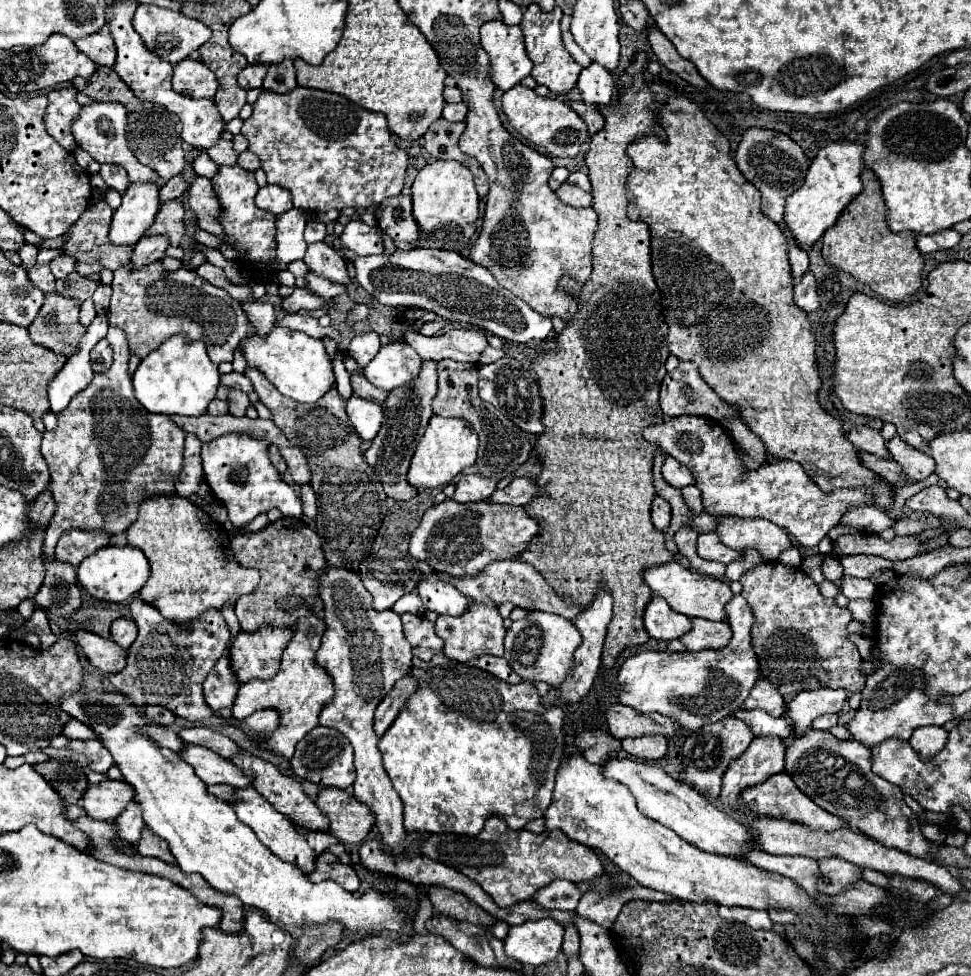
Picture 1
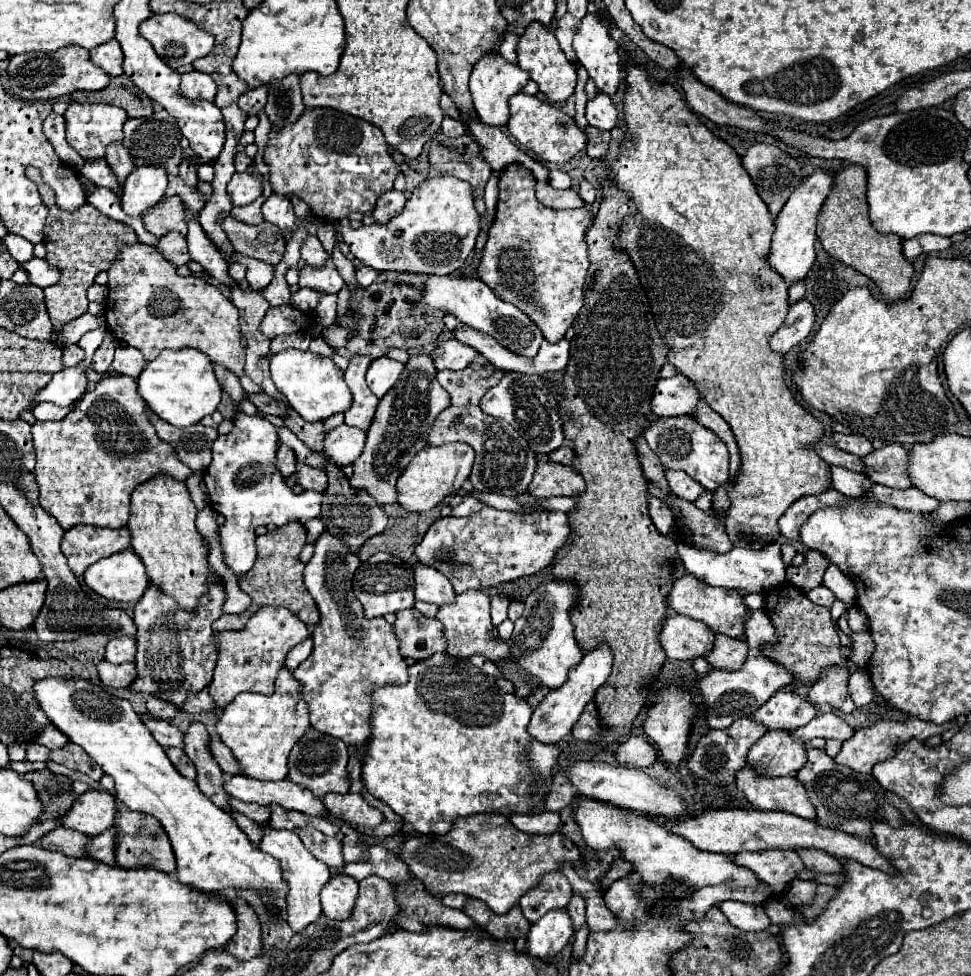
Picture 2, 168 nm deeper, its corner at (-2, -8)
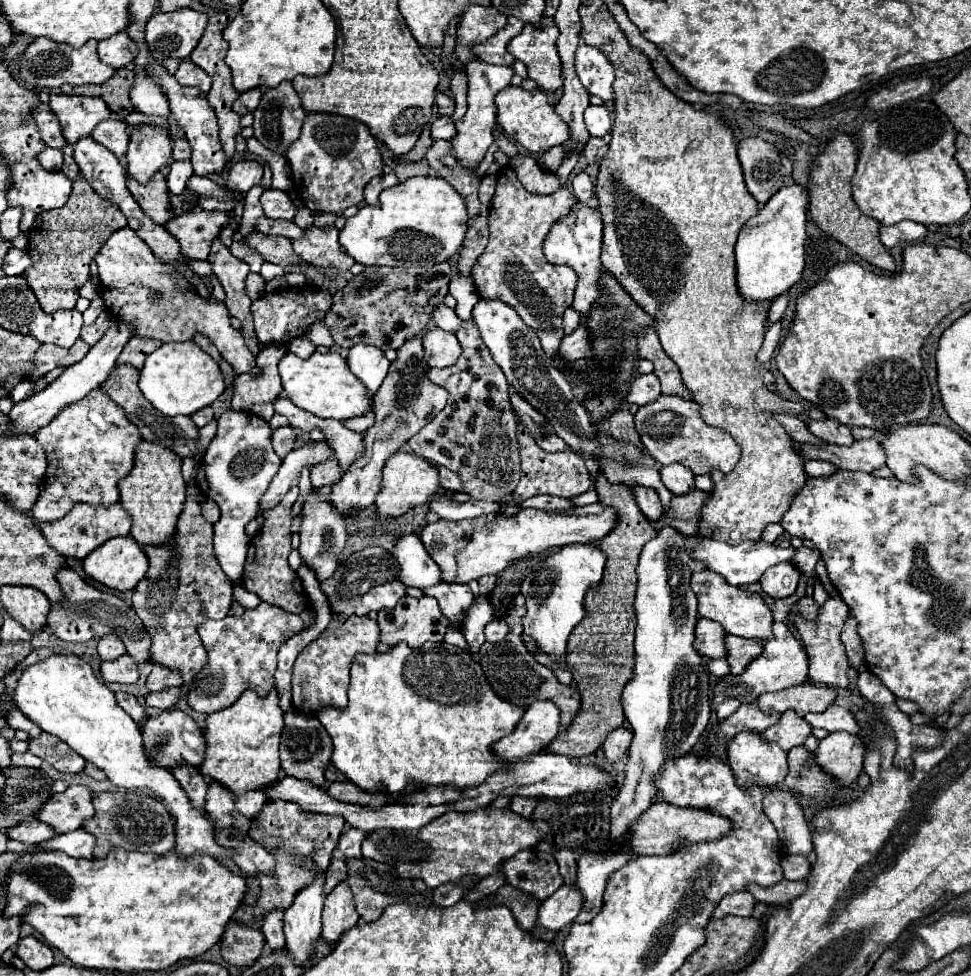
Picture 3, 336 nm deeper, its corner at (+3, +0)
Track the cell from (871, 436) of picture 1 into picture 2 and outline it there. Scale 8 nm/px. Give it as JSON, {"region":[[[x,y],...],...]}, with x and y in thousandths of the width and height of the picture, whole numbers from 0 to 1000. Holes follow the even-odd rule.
{"region":[[[858,445],[860,451],[860,459],[881,465],[881,467],[893,467],[895,463],[899,463],[897,451],[893,451],[891,447],[881,447],[881,445]]]}

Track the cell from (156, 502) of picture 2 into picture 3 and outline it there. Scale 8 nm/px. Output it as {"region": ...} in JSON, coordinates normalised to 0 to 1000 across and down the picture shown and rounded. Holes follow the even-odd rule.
{"region":[[[146,453],[140,459],[136,484],[124,492],[124,516],[136,531],[134,549],[148,559],[175,557],[181,551],[183,531],[192,514],[192,494],[185,484],[187,471],[167,457]]]}

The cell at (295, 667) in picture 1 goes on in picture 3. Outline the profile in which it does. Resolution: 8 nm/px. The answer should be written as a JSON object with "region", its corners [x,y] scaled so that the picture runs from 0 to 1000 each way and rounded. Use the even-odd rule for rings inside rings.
{"region":[[[282,703],[274,715],[268,715],[262,707],[251,707],[247,715],[216,734],[212,734],[212,758],[214,773],[206,783],[206,791],[214,797],[229,801],[241,814],[264,809],[282,801],[288,795],[286,762],[292,746],[292,727],[288,725],[286,705]]]}

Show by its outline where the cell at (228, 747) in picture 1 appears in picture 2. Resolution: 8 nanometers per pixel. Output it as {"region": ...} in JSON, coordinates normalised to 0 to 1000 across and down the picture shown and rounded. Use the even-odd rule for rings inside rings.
{"region":[[[145,732],[145,736],[147,736],[147,742],[151,742],[151,746],[156,748],[158,756],[160,756],[168,766],[172,766],[172,764],[188,766],[188,752],[186,752],[180,744],[176,744],[176,742],[170,740],[170,738],[156,736],[156,734],[151,734],[151,732]]]}

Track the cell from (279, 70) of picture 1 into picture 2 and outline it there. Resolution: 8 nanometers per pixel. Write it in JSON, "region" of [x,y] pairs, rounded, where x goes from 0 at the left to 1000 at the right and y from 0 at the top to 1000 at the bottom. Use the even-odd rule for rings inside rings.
{"region":[[[300,76],[291,82],[283,82],[277,86],[277,102],[273,107],[273,117],[281,129],[281,133],[291,131],[308,123],[314,115],[308,90],[308,78]]]}

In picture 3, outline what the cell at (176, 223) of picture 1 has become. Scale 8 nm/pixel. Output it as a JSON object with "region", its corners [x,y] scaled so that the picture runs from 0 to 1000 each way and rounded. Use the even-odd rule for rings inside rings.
{"region":[[[163,176],[159,180],[159,186],[150,191],[144,191],[142,186],[136,186],[136,182],[132,182],[132,195],[136,197],[148,219],[152,219],[161,230],[171,230],[179,223],[175,213],[175,195],[167,176]]]}

